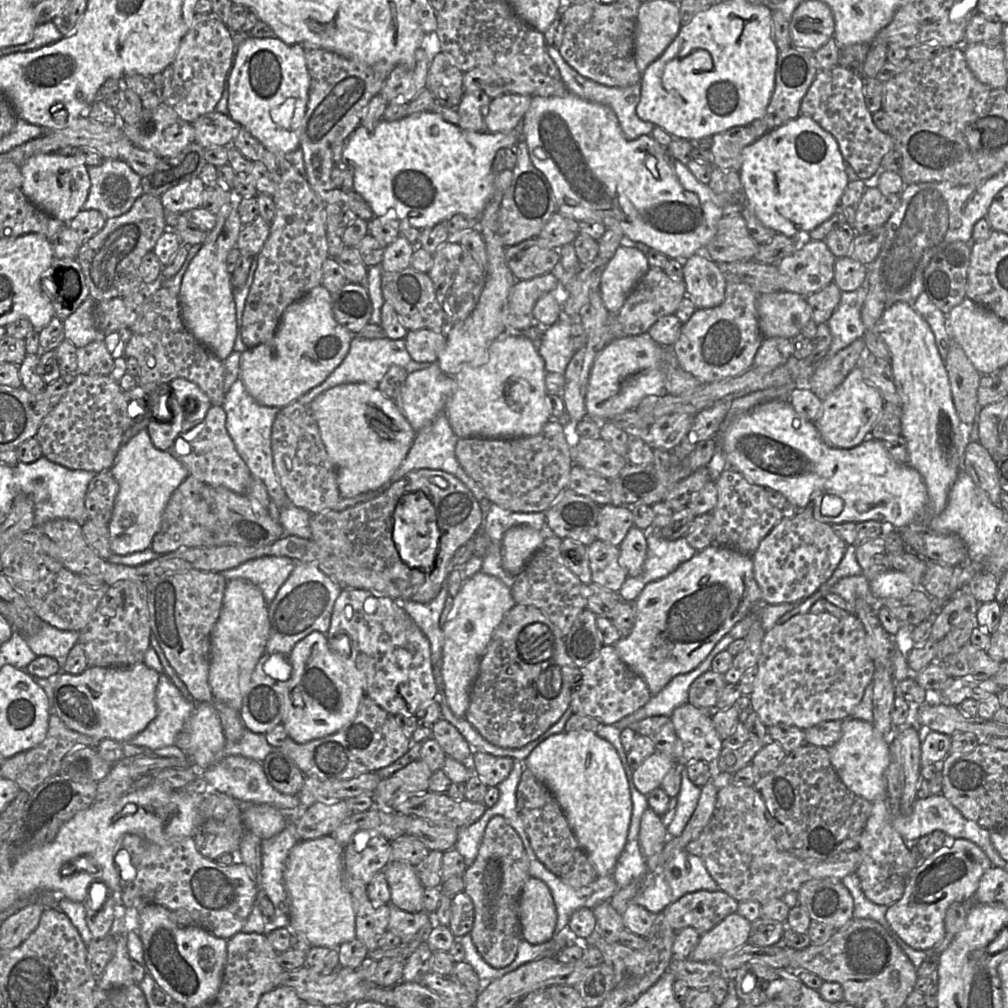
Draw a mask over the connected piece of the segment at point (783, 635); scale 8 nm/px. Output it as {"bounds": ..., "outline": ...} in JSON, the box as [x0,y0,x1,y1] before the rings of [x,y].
{"bounds":[750,613,875,729],"outline":[[[831,613],[799,614],[766,632],[758,659],[758,675],[750,694],[750,707],[769,728],[778,724],[807,729],[821,722],[845,720],[861,702],[875,673],[873,660],[865,643],[863,624],[854,613],[835,616]]]}

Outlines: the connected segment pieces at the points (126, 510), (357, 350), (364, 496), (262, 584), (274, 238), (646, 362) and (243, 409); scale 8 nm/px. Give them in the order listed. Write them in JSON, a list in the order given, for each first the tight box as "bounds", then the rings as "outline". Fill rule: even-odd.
[{"bounds":[108,429,190,555],"outline":[[[147,429],[139,431],[119,448],[110,472],[119,484],[112,518],[108,524],[110,550],[116,555],[128,555],[144,551],[151,547],[152,540],[160,529],[162,515],[170,497],[190,473],[172,453],[158,450],[152,444]]]},{"bounds":[297,336,431,406],"outline":[[[354,336],[347,355],[338,367],[325,381],[302,395],[297,402],[309,406],[321,393],[341,384],[368,383],[378,387],[379,382],[393,365],[401,366],[405,368],[408,373],[411,373],[427,368],[431,363],[418,363],[414,361],[406,349],[404,339],[392,340],[387,337],[380,339],[366,339]]]},{"bounds":[333,412,487,511],"outline":[[[446,412],[438,414],[431,422],[431,424],[422,428],[416,433],[414,442],[407,456],[386,483],[384,483],[376,490],[371,490],[351,498],[341,498],[337,505],[333,508],[333,510],[339,511],[341,508],[348,508],[358,503],[371,500],[381,495],[383,492],[389,489],[392,484],[401,479],[407,473],[418,469],[441,470],[450,473],[458,478],[460,481],[462,481],[471,490],[477,501],[487,499],[482,487],[464,471],[464,469],[457,460],[455,447],[459,439],[460,438],[453,432],[449,424]]]},{"bounds":[219,556,296,606],"outline":[[[263,556],[219,573],[225,577],[226,581],[232,579],[250,581],[260,588],[269,606],[295,566],[296,561],[288,557]]]},{"bounds":[231,128,329,348],"outline":[[[240,128],[231,144],[252,162],[263,163],[275,183],[275,216],[270,225],[270,234],[257,255],[257,268],[254,274],[242,317],[242,341],[247,348],[268,342],[275,334],[285,309],[301,299],[322,281],[322,268],[329,257],[326,233],[326,204],[314,192],[305,176],[300,174],[287,160],[286,155],[274,153],[263,146],[246,129]]]},{"bounds":[586,333,666,423],"outline":[[[647,333],[626,335],[609,342],[597,355],[592,365],[586,389],[586,415],[596,423],[605,423],[613,416],[636,409],[650,395],[666,393],[662,374],[663,346]]]},{"bounds":[222,379,292,509],"outline":[[[237,379],[225,395],[222,407],[226,413],[226,429],[234,446],[248,466],[253,477],[259,478],[267,488],[269,497],[280,509],[292,503],[287,497],[275,472],[271,448],[272,426],[276,415],[281,410],[278,407],[268,407],[259,404],[246,390],[241,379]]]}]

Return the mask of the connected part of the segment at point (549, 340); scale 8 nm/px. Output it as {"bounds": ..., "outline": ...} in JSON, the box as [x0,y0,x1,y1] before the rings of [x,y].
{"bounds":[538,321,574,375],"outline":[[[557,321],[550,327],[544,327],[538,351],[544,359],[547,372],[564,375],[570,360],[574,356],[571,326],[572,321]]]}

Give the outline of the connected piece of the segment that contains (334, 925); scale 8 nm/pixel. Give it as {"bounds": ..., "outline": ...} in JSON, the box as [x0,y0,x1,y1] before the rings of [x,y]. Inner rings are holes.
{"bounds":[284,835,356,948],"outline":[[[331,835],[300,840],[289,852],[284,870],[289,927],[303,934],[311,946],[338,948],[356,938],[353,899],[343,880],[344,846]]]}

